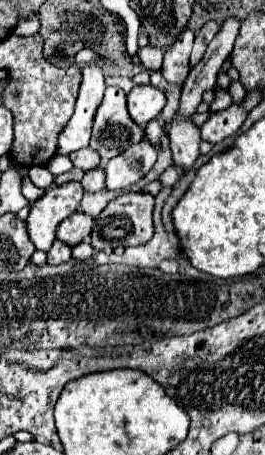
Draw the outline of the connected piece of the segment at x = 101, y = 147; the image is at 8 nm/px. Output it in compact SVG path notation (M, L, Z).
M112 86L106 88L104 100L94 118L94 130L90 146L100 154L104 162L122 154L132 144L144 140L144 128L138 126L126 110L126 94Z

